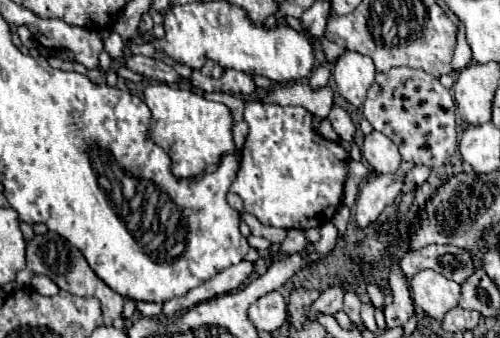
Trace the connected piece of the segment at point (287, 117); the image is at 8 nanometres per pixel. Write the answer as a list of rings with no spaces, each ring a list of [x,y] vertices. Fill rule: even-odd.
[[[246,102],[244,120],[250,126],[242,162],[230,192],[244,200],[244,210],[274,228],[318,228],[332,220],[344,196],[348,154],[338,142],[322,138],[312,128],[312,114],[302,106]]]

